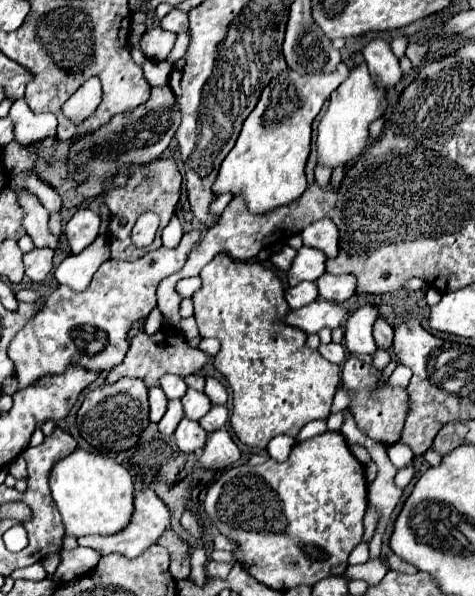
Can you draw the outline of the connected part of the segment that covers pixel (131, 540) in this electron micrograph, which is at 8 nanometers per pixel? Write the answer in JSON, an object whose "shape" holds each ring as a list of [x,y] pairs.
{"shape":[[[140,489],[140,491],[134,491],[134,513],[132,513],[130,523],[122,531],[118,531],[114,535],[106,535],[106,537],[104,535],[84,535],[84,537],[78,537],[78,545],[94,549],[102,557],[106,557],[110,553],[120,553],[126,557],[138,557],[146,547],[154,545],[158,541],[158,537],[168,527],[170,527],[168,507],[158,499],[158,495],[152,489]]]}

